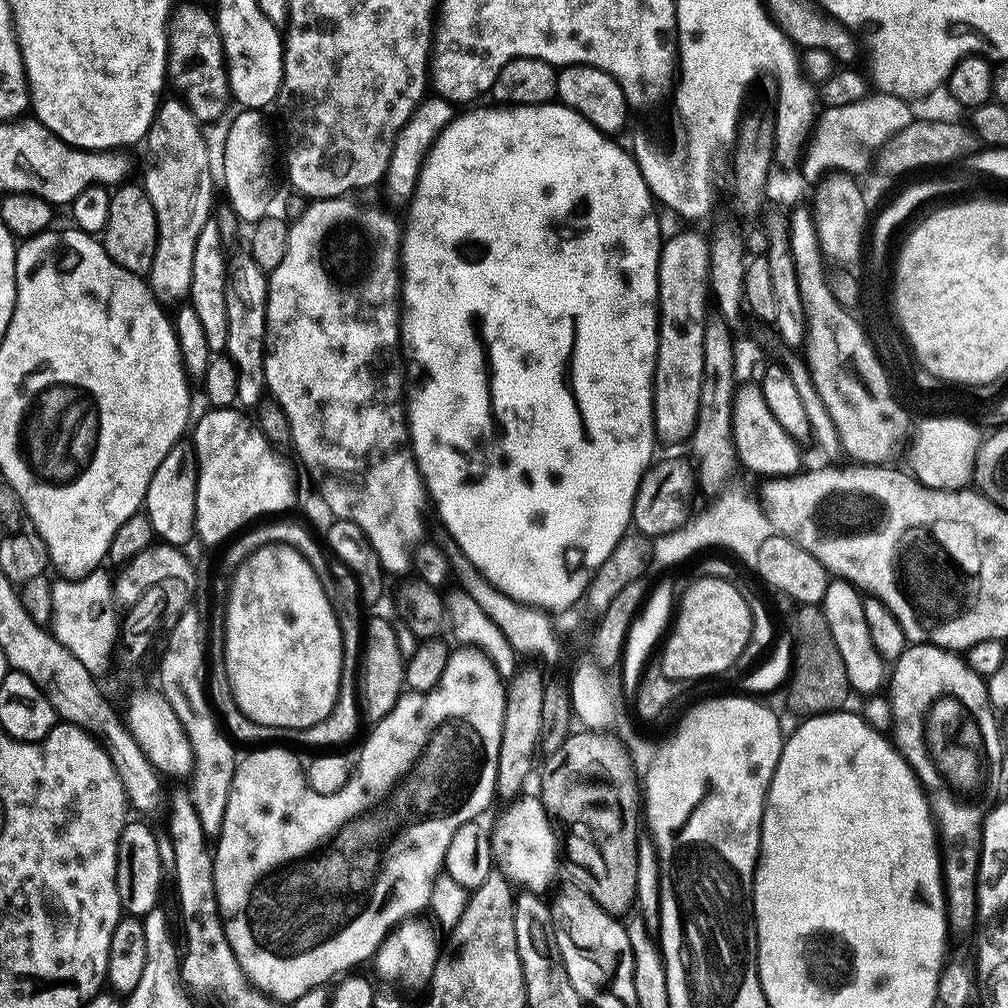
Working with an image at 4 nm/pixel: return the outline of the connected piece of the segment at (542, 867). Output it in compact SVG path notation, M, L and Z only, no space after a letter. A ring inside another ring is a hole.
M520 794L509 799L501 810L500 817L490 828L492 863L509 884L519 886L524 892L544 894L548 883L556 876L556 856L558 860L558 832L553 821L544 810L539 795Z

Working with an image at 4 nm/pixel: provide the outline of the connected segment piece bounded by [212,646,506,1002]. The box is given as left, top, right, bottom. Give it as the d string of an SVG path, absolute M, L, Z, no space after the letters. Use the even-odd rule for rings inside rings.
M460 646L449 651L446 670L442 670L442 676L428 692L405 691L390 710L390 714L371 725L372 733L360 752L360 761L355 761L354 774L337 793L320 796L309 788L302 762L300 766L299 758L292 753L295 751L287 747L260 746L255 749L257 752L239 757L234 778L230 782L230 798L226 798L222 830L214 840L212 865L214 890L220 907L220 919L224 922L226 942L230 944L230 950L234 952L234 958L238 960L238 966L251 987L276 1002L291 1002L301 998L310 990L325 987L341 974L351 973L355 964L360 964L363 960L371 961L381 941L396 924L423 913L429 907L431 886L436 876L442 872L446 846L450 846L454 830L480 818L476 816L482 815L491 806L492 799L497 799L496 775L499 747L502 746L505 685L494 662L479 648Z

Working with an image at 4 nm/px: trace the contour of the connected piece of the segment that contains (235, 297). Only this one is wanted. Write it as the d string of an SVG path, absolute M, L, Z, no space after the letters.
M251 251L231 253L228 261L228 289L226 290L226 354L234 362L238 374L237 401L255 406L266 392L264 383L264 335L266 334L266 302L268 278Z

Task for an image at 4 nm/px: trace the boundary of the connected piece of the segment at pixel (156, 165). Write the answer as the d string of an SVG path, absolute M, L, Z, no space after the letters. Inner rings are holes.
M165 99L156 109L156 118L146 137L152 165L142 179L143 188L154 206L158 226L154 262L146 279L156 300L164 306L179 305L187 297L190 269L194 262L194 245L198 243L198 234L202 234L202 226L210 223L214 212L212 156L200 133L202 125L183 100L171 99Z

